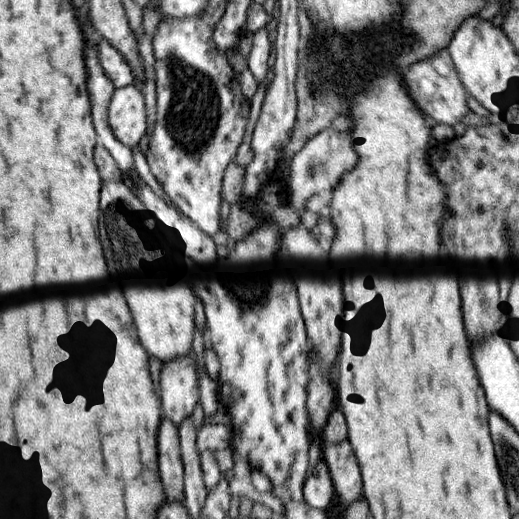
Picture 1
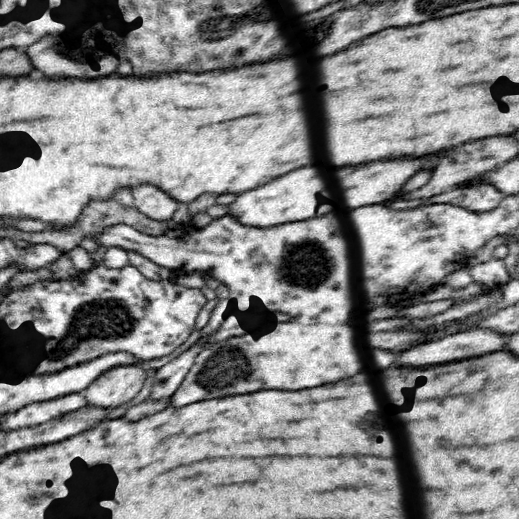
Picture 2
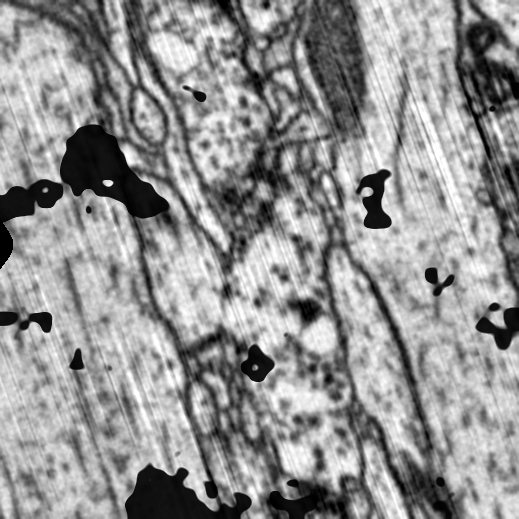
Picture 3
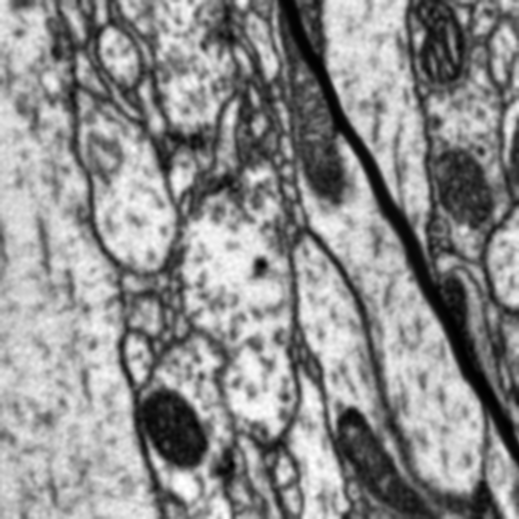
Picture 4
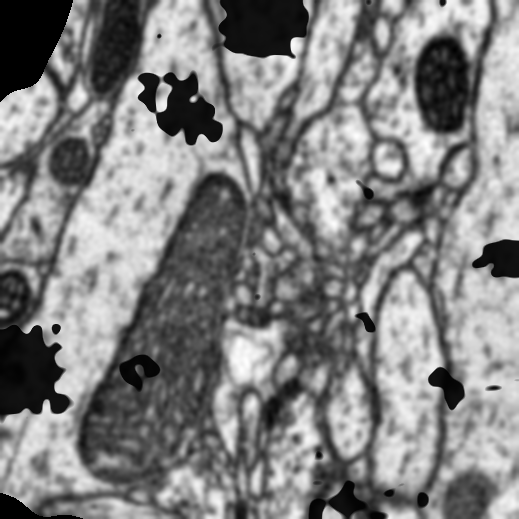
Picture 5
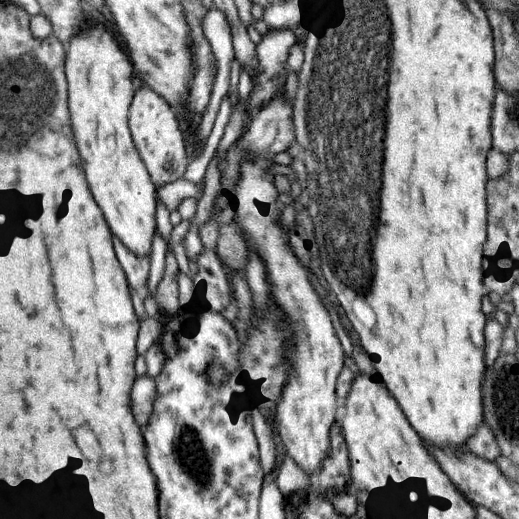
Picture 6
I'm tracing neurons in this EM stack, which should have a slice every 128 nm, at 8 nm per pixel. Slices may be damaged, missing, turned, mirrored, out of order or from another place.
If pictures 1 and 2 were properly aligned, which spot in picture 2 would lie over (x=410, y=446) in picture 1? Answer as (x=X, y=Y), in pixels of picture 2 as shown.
(x=450, y=98)

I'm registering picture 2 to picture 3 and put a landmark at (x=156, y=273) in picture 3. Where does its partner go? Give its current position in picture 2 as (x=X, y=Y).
(x=273, y=379)

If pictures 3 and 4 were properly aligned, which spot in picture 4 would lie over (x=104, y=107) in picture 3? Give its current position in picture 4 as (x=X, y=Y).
(x=67, y=35)

